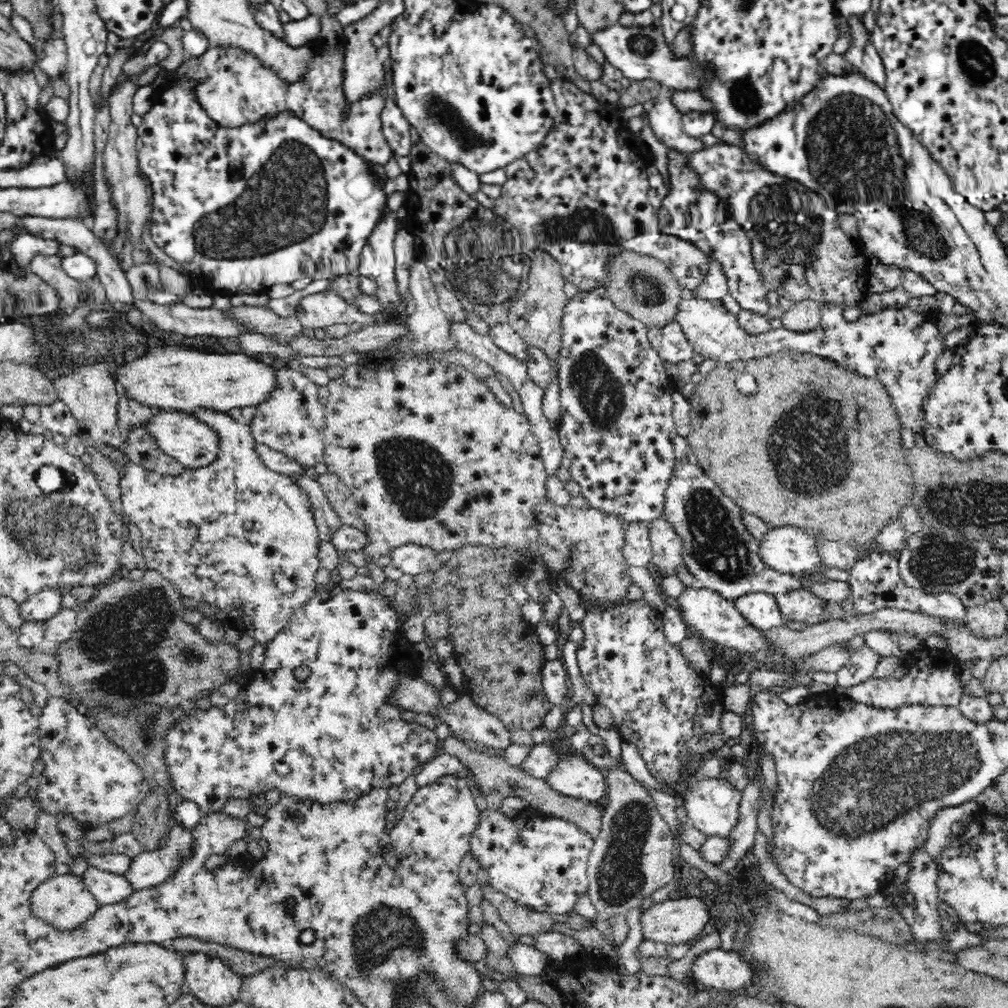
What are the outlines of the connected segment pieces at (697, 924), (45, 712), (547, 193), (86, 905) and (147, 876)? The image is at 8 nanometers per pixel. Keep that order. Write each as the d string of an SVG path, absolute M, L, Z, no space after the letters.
M680 897L652 902L640 915L644 940L680 944L695 938L709 920L708 907L698 897Z
M48 695L46 704L42 706L39 717L38 750L44 761L44 770L38 776L35 795L36 801L46 814L60 819L72 819L78 823L83 834L106 822L114 822L124 818L128 812L135 811L139 804L151 794L150 784L144 778L140 767L131 759L131 756L116 746L109 736L101 730L97 723L82 714L68 697Z
M560 77L551 82L551 91L557 105L552 129L531 152L522 154L515 162L504 167L507 180L501 185L500 196L490 204L491 211L497 218L504 219L506 224L516 228L524 253L550 256L558 263L562 278L579 290L607 289L611 283L612 262L616 262L617 257L626 250L658 258L675 273L686 292L694 290L706 276L708 255L690 239L682 239L661 230L658 210L662 210L660 206L664 206L668 191L654 167L652 155L648 156L636 148L634 164L634 136L630 136L626 130L620 132L618 128L602 128L602 118L588 118L588 112L596 114L600 103L574 83Z
M83 858L75 859L74 873L76 875L64 874L56 875L42 881L30 894L30 913L36 919L45 920L52 926L62 931L70 931L74 926L84 922L92 912L100 905L88 890L86 890L80 881L80 876L87 868L87 864L82 861Z
M180 825L170 828L167 846L157 851L141 851L129 858L130 864L126 866L126 873L122 874L123 879L134 891L160 884L171 876L178 864L181 848L190 840L190 829Z

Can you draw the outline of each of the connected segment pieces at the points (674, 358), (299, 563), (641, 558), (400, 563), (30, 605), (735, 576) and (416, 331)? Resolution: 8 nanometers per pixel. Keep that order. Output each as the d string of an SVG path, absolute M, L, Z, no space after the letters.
M677 320L664 328L649 327L649 341L657 349L664 363L682 365L692 360L697 353Z
M196 411L195 415L205 421L218 437L218 454L216 460L210 464L200 468L189 468L183 475L171 477L153 473L132 463L125 472L123 479L119 481L121 488L121 501L123 510L132 519L132 522L138 526L142 532L142 558L146 568L161 572L164 576L172 578L176 582L178 589L182 590L182 595L194 599L197 602L212 603L218 609L222 609L226 616L231 620L235 628L243 635L254 637L260 645L264 645L275 636L278 636L286 626L294 612L306 605L308 600L311 600L316 591L319 589L315 583L314 575L319 565L318 551L321 546L321 541L318 539L317 526L308 505L306 495L302 494L300 488L292 479L284 476L281 473L271 471L262 465L262 461L258 459L258 455L254 454L252 444L255 440L250 434L248 424L241 420L232 419L227 413L216 411Z
M630 523L624 527L623 555L630 567L651 568L653 550L648 536L649 525Z
M417 544L392 546L388 553L390 553L389 564L400 568L406 574L412 575L420 574L426 570L436 571L442 559L442 556L435 556L434 551L430 548L421 547Z
M43 589L41 592L28 596L26 600L18 603L20 618L24 623L39 623L51 618L60 610L61 591Z
M678 435L674 439L675 466L665 492L663 519L682 541L682 558L694 575L695 583L729 601L754 592L772 596L802 592L806 582L790 572L778 572L761 557L758 540L743 523L745 510L726 496L697 462L690 441Z
M415 255L412 262L410 262L410 278L408 278L408 288L412 298L414 299L416 308L415 313L411 316L407 316L407 325L411 328L411 334L413 334L413 341L404 343L399 348L406 351L436 351L457 347L457 340L450 337L448 334L448 320L449 318L439 307L438 297L431 281L429 268L426 263L417 258Z

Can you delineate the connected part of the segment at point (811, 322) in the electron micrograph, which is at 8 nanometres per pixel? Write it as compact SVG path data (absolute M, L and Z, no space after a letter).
M812 300L793 303L780 318L782 328L792 332L812 332L820 326L822 309L822 305Z

